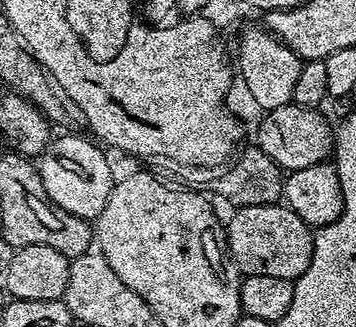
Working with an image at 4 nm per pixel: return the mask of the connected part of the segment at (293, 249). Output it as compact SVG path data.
M285 204L239 206L226 227L226 249L243 275L280 276L296 280L308 268L314 251L315 231Z

